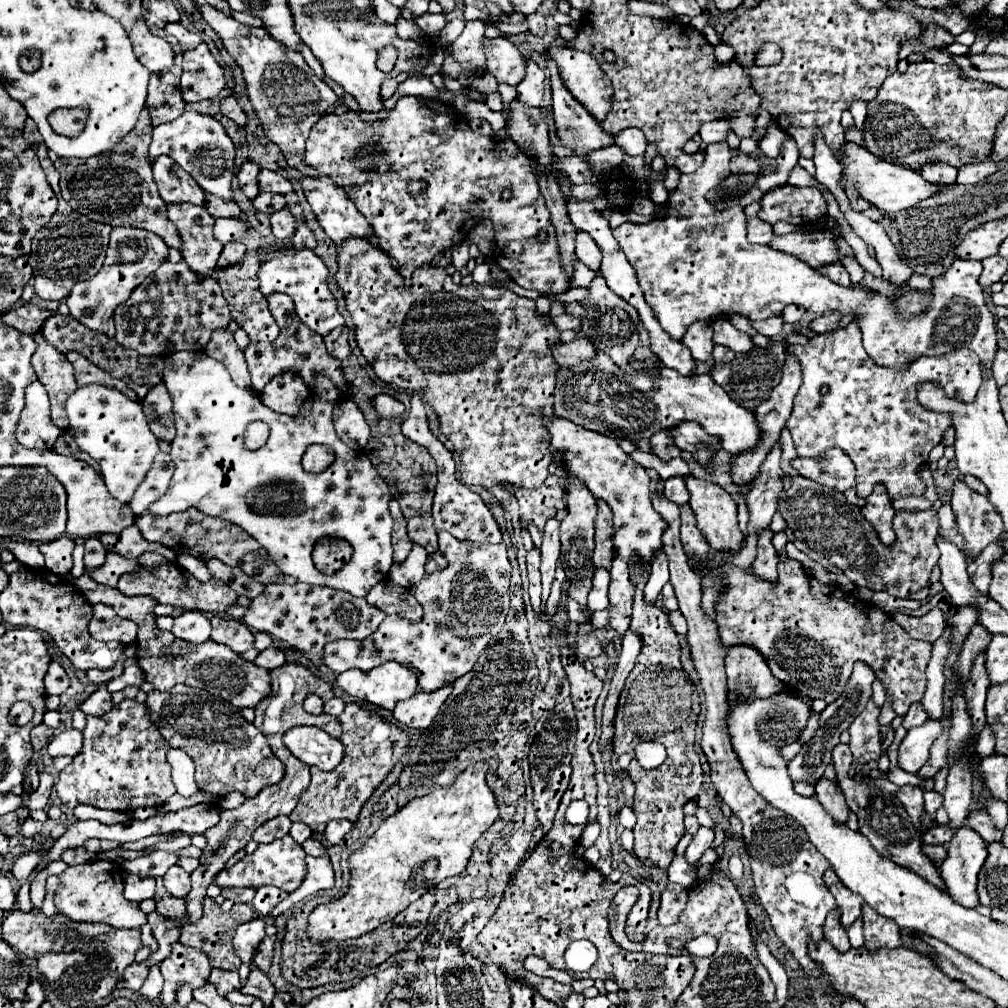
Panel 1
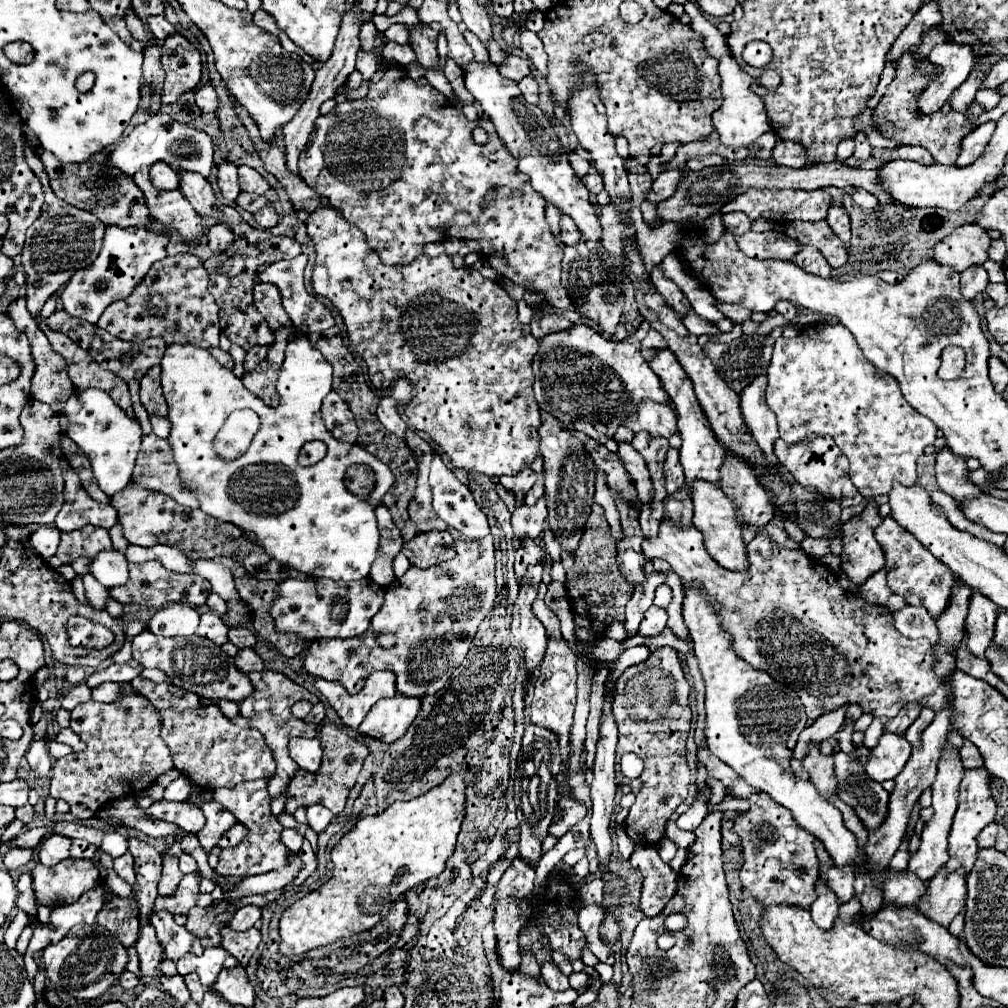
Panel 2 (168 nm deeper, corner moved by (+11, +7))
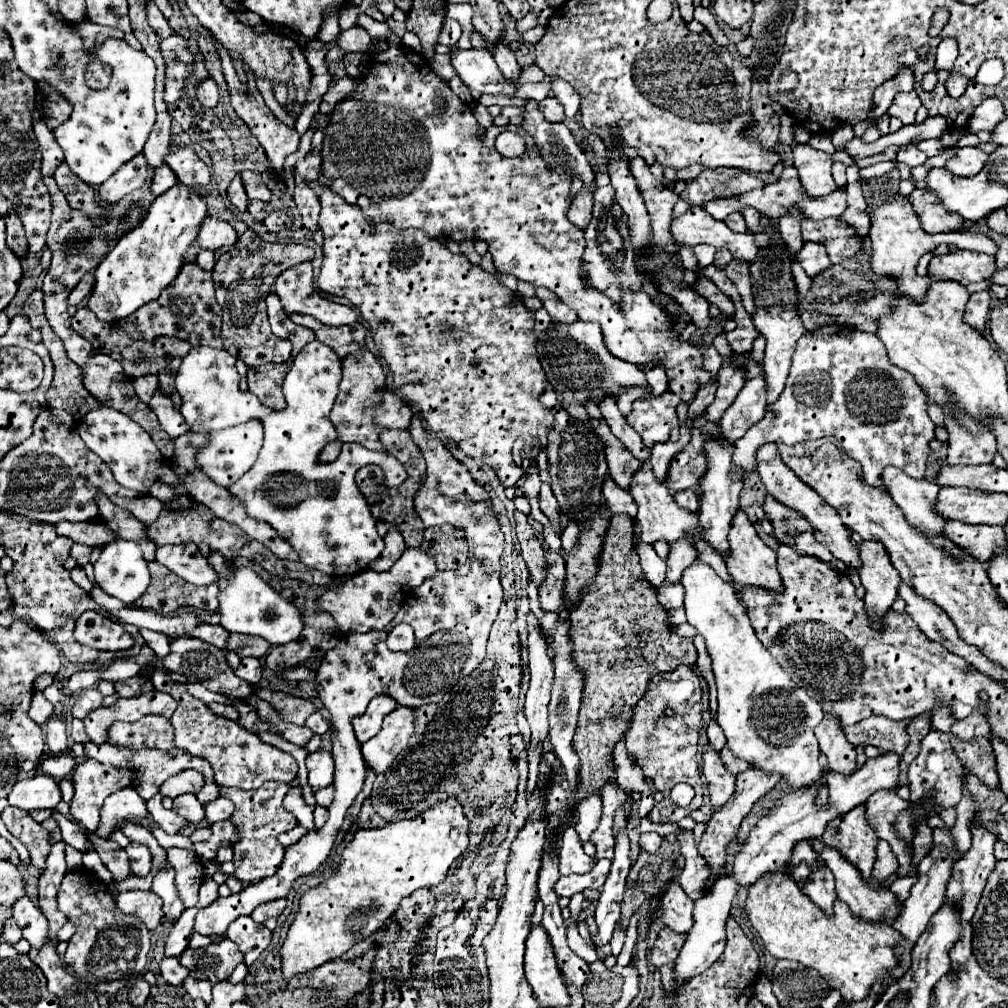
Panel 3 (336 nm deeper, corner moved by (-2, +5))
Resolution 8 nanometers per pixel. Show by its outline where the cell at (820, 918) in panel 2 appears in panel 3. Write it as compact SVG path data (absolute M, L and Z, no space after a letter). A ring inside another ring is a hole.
M798 863L798 867L790 867L790 871L794 871L794 881L800 885L800 889L816 905L820 905L822 911L832 915L832 905L836 899L832 871L828 867L820 867L814 871L812 867L806 867L804 863Z

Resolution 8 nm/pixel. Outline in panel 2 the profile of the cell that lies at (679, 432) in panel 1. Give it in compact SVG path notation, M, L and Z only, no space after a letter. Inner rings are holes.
M643 401L635 415L631 415L625 425L637 431L647 431L653 437L671 437L677 433L677 413L673 413L671 405Z

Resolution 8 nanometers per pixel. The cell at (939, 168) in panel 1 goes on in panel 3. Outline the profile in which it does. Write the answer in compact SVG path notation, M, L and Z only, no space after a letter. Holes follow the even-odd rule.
M914 145L900 147L900 151L898 151L898 163L906 163L910 167L918 167L918 165L924 165L926 161L928 161L928 157Z

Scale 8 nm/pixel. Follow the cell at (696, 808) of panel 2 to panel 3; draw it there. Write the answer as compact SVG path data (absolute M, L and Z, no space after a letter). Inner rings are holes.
M706 745L702 769L704 769L706 785L708 785L708 791L710 791L710 803L716 811L732 797L732 793L734 793L734 775L728 773L728 769L722 763L718 751L714 751L710 745Z

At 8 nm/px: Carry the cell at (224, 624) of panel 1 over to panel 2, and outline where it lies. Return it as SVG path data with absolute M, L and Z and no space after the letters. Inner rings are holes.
M211 611L201 615L201 623L199 623L197 635L211 639L215 645L223 645L223 643L229 641L227 633L229 633L229 627L225 625L225 621L219 615L215 615Z

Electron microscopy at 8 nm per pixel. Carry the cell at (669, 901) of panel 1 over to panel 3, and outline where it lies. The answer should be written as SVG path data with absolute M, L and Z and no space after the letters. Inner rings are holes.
M670 883L666 887L666 893L662 895L662 907L660 907L660 919L676 933L686 933L694 919L692 919L694 901L682 891L678 883Z

